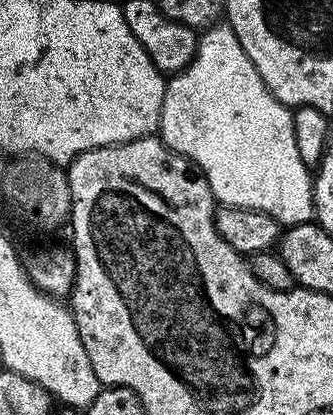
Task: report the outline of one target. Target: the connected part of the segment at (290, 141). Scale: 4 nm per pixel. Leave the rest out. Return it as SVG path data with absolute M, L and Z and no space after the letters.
M215 25L201 32L193 61L167 82L160 138L170 150L185 155L201 170L219 204L263 211L280 225L309 223L314 219L312 171L300 161L291 108L282 106L264 85L256 65L248 61L248 53L244 53L230 26Z

